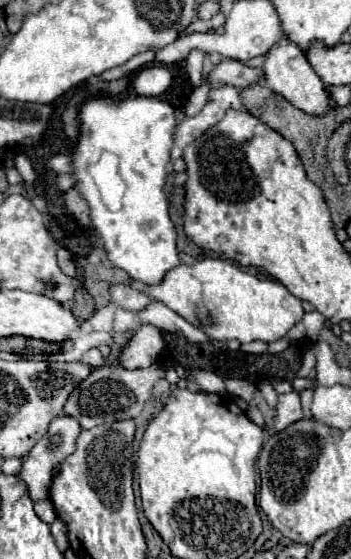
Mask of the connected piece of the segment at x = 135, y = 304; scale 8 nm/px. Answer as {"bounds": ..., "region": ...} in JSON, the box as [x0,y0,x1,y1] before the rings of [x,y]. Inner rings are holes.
{"bounds":[109,283,149,311],"region":[[[127,283],[109,285],[109,295],[111,295],[111,301],[115,305],[119,305],[123,309],[129,309],[129,311],[141,311],[149,303],[149,297],[145,293],[133,289]]]}

